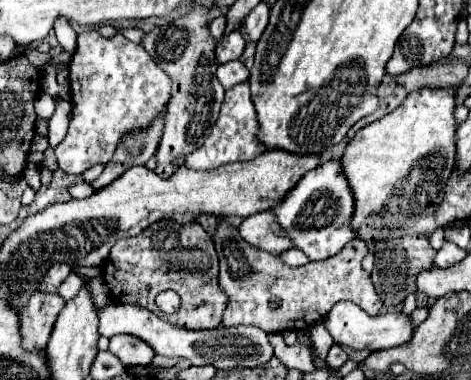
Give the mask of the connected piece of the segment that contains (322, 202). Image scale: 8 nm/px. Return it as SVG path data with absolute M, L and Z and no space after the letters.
M330 159L308 171L296 189L292 189L288 199L284 199L272 213L276 213L280 225L292 233L294 247L302 249L310 261L328 259L338 253L348 241L356 239L356 231L352 229L350 221L354 215L354 195L342 171L340 159Z

